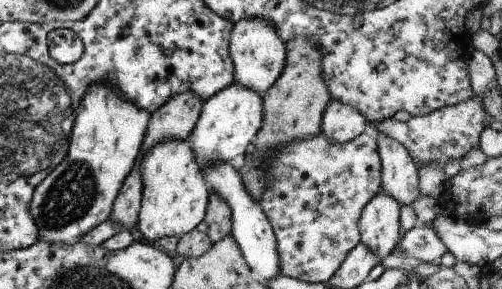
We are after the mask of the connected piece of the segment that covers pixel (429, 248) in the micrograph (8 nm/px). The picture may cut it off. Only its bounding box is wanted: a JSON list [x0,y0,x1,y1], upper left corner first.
[393,225,446,264]

